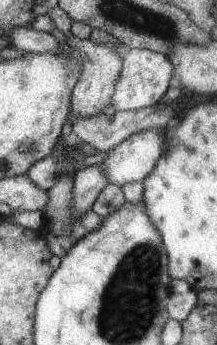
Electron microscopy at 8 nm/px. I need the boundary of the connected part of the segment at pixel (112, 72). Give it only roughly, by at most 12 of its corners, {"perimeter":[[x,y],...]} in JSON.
{"perimeter":[[71,33],[82,74],[71,93],[76,116],[96,116],[112,105],[123,56],[116,45]]}

